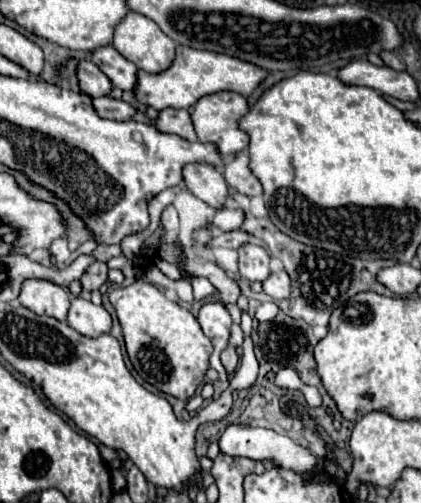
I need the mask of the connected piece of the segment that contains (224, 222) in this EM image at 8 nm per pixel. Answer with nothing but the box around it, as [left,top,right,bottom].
[214,206,244,232]

